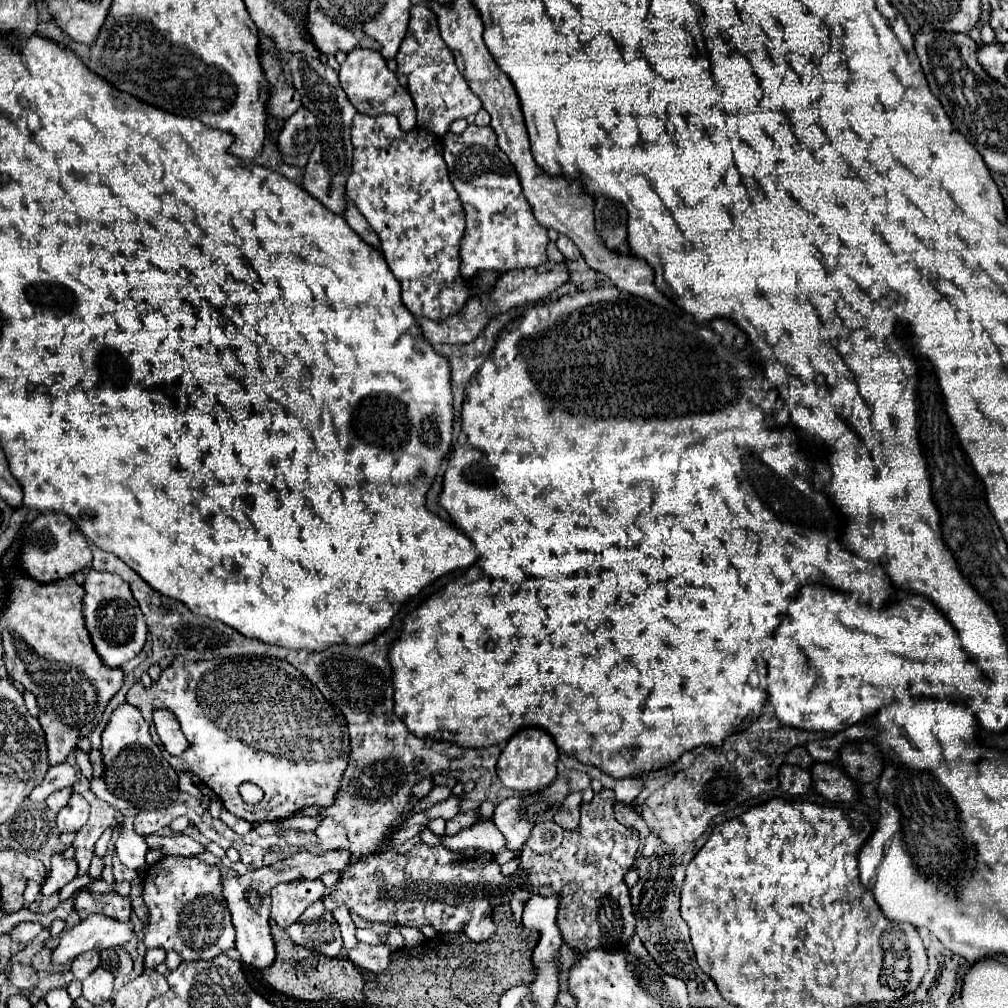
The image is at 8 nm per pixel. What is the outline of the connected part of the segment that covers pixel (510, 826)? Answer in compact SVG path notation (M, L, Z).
M556 778L550 786L534 792L534 794L528 794L528 796L512 796L504 802L500 802L496 806L496 812L494 812L494 824L496 828L504 834L506 838L506 846L508 850L520 850L522 844L528 840L530 836L530 830L534 824L538 822L544 822L544 820L552 820L556 812L560 812L562 804L564 804L564 798L570 794L570 782L566 778Z

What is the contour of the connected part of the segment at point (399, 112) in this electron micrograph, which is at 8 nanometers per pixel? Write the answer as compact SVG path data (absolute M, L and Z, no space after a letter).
M356 48L348 52L340 68L340 84L348 94L348 100L358 108L358 112L368 116L394 114L406 132L416 128L416 108L414 108L412 96L404 86L400 86L396 74L388 70L386 60L380 56L380 52L368 50L368 48Z

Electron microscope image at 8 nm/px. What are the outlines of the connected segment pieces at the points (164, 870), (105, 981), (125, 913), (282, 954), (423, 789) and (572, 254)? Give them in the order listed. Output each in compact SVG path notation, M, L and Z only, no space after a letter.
M166 856L156 866L146 870L142 882L142 900L148 908L148 918L144 924L144 944L146 948L162 948L166 952L174 950L182 956L182 960L212 960L212 956L224 954L234 948L234 926L230 920L230 912L226 900L222 898L220 872L216 866L204 864L198 858L190 856Z
M96 968L84 982L82 982L82 996L92 1004L104 1004L112 998L114 976L104 968Z
M80 892L74 908L78 910L80 918L86 918L90 914L104 914L108 918L126 922L130 918L130 898L124 898L120 894L88 894Z
M270 920L270 926L272 926L272 938L276 944L276 962L270 964L268 968L264 968L262 976L272 988L276 988L278 992L292 996L296 1000L312 1000L312 1002L316 1002L316 1000L362 1002L364 1000L364 992L362 992L364 978L362 978L362 972L358 970L358 966L354 966L352 962L348 962L344 958L328 958L320 952L300 948L288 938L284 928L280 928L274 920Z
M424 778L424 780L420 780L420 782L412 788L412 796L414 796L414 798L424 798L424 796L430 794L432 788L434 788L434 780L432 780L432 778Z
M560 236L560 238L556 240L556 246L558 246L558 250L566 256L568 262L574 262L574 260L580 258L580 250L578 250L578 248L572 244L572 240L568 240L566 236Z

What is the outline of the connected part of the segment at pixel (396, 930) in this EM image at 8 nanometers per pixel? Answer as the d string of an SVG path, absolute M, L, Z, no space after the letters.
M392 924L390 930L388 930L388 934L386 934L386 946L388 946L392 952L396 952L396 950L402 948L400 928L402 928L402 924Z

